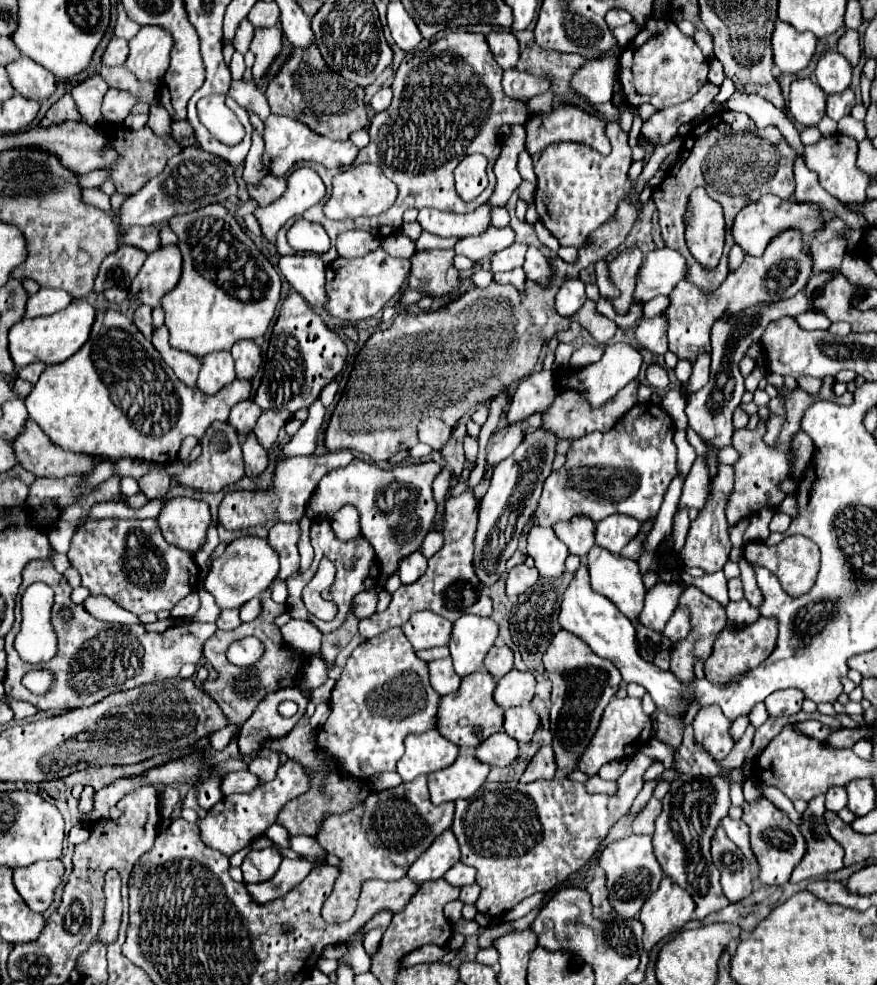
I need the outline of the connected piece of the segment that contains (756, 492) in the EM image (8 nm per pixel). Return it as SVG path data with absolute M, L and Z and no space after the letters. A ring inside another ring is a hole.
M825 379L819 395L815 395L815 397L805 393L803 389L795 389L793 393L787 395L787 403L785 403L787 417L785 417L785 423L783 423L783 429L781 429L781 435L779 435L779 441L777 441L775 449L769 449L763 443L761 431L743 431L743 435L741 435L741 429L735 429L733 447L739 449L741 457L733 465L733 469L735 469L735 487L733 487L733 493L729 495L729 501L727 501L727 521L729 521L729 525L737 523L739 519L749 517L753 513L751 507L779 507L781 505L781 501L785 499L785 493L779 489L779 485L781 485L783 479L789 479L789 475L791 475L791 469L793 469L791 439L793 439L793 435L797 435L801 431L801 419L803 419L805 409L809 405L813 405L815 401L825 401L825 399L829 399L833 403L839 403L839 405L851 405L853 403L853 399L849 399L847 395L835 397L833 383L835 383L835 379Z

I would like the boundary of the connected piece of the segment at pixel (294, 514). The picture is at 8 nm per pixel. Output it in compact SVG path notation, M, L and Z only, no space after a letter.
M335 451L325 453L319 457L291 457L277 465L273 487L267 491L233 491L227 493L219 505L219 523L233 531L233 529L249 529L267 521L281 521L281 523L297 523L305 515L307 499L317 489L319 481L333 469L345 467L351 463L351 451Z

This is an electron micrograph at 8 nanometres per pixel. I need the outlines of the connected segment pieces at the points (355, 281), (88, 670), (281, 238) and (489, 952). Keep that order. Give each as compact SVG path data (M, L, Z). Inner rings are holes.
M381 247L357 259L345 259L345 257L335 259L333 263L327 265L327 271L325 271L329 315L343 321L361 321L361 319L373 317L401 289L410 268L411 263L408 259L389 257Z
M35 559L31 563L25 565L23 569L23 583L19 587L19 603L21 603L21 595L27 589L27 585L31 583L47 583L53 591L55 591L55 633L59 635L59 655L55 655L55 659L51 659L51 663L45 663L47 669L51 669L55 673L55 685L49 691L49 695L33 695L31 691L27 691L21 685L21 677L29 671L35 669L29 663L23 663L19 659L19 655L15 655L15 647L13 647L13 639L19 631L19 623L13 623L13 629L7 633L5 637L5 651L7 651L7 669L5 669L5 679L3 679L3 687L5 687L5 695L13 697L13 699L21 699L21 701L29 701L31 705L35 705L39 711L47 711L47 709L75 709L75 707L89 707L97 701L101 701L103 697L115 693L115 691L127 691L133 689L137 685L149 683L155 679L167 679L167 677L177 677L181 665L185 663L199 663L201 659L201 651L203 651L203 643L217 631L215 623L185 623L179 627L169 627L163 633L149 633L143 629L143 625L115 625L115 623L103 623L97 621L93 615L89 615L83 605L73 605L69 595L71 595L71 585L67 583L67 579L55 571L55 567L51 565L49 559ZM69 609L71 611L71 619L67 619L67 623L63 621L63 611Z
M289 219L283 227L281 227L281 231L277 233L277 243L275 243L275 247L277 247L277 253L279 255L293 255L295 253L294 249L291 249L289 245L287 245L287 239L285 239L285 233L287 233L287 229L293 225L293 219Z
M493 947L479 949L479 953L477 953L477 961L483 963L483 965L495 965L495 963L499 961L499 953L497 953L497 949L493 949Z

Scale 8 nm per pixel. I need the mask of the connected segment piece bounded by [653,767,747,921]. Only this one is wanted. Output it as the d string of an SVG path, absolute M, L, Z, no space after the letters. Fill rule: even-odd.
M741 767L727 769L727 777L723 775L677 777L671 783L669 793L663 797L663 813L655 823L653 847L655 847L657 861L661 863L665 875L693 897L697 905L695 909L697 921L703 921L707 915L721 911L723 907L729 905L729 899L723 895L719 885L719 869L713 865L711 859L711 839L717 827L721 825L721 821L729 815L731 781L741 785L747 781Z

